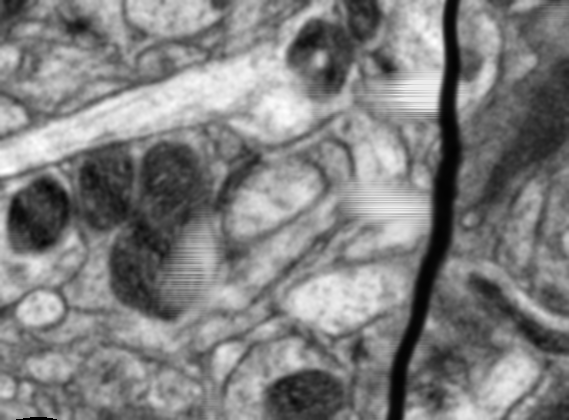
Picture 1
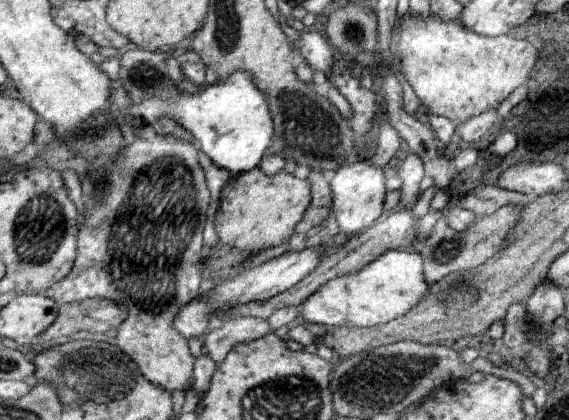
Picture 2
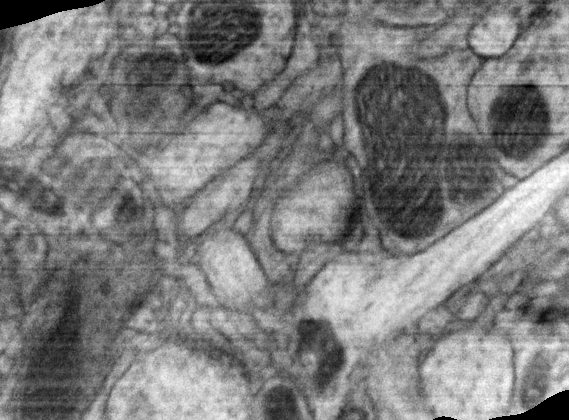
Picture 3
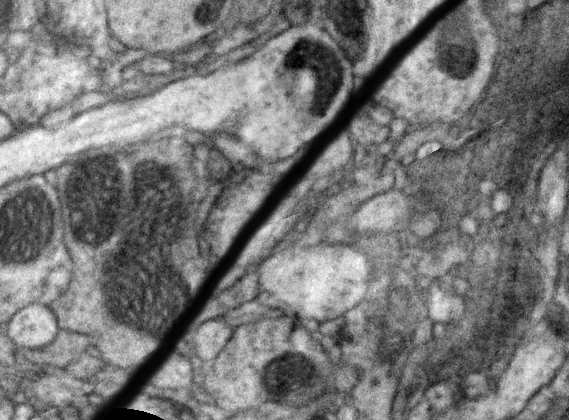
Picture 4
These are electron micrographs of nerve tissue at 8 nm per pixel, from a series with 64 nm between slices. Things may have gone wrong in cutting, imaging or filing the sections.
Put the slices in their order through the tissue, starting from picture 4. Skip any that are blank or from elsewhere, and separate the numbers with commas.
4, 1, 3, 2

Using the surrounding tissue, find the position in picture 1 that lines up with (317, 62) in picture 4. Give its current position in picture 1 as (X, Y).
(327, 40)

